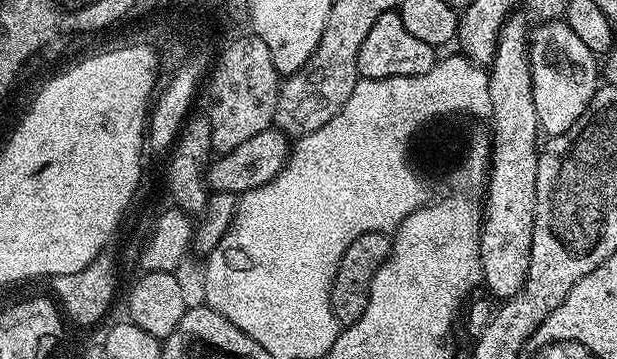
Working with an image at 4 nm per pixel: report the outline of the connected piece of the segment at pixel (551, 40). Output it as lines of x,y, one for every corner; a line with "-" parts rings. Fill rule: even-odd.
560,18
539,26
542,27
534,26
529,36
529,66
533,69
531,81
537,126
546,136
551,136
571,129
583,109
587,109
599,86
599,59

